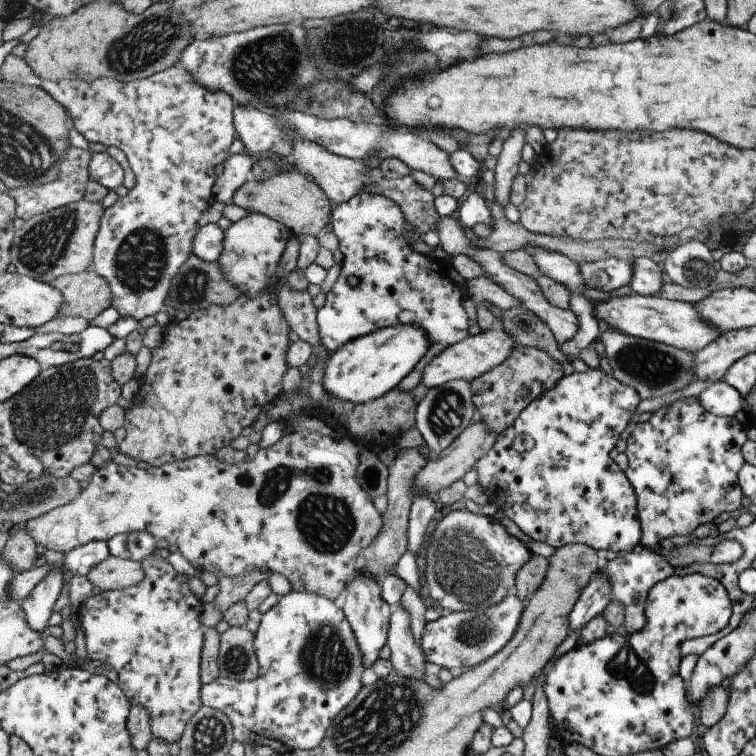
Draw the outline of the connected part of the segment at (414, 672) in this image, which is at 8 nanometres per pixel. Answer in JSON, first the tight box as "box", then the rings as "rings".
{"box":[388,604,427,681],"rings":[[[403,604],[393,608],[388,638],[390,659],[396,671],[401,671],[406,677],[423,681],[426,680],[427,660],[421,645],[414,637],[411,623],[410,614]]]}

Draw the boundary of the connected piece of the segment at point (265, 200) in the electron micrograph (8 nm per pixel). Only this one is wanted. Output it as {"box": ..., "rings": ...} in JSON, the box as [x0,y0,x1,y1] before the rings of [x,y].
{"box":[233,168,335,236],"rings":[[[297,168],[262,181],[252,178],[235,193],[233,203],[249,213],[261,213],[282,222],[297,236],[317,236],[329,221],[332,222],[335,208],[335,204],[322,187]]]}

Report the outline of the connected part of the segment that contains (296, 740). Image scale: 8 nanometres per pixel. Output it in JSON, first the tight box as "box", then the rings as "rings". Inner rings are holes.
{"box":[202,590,366,755],"rings":[[[292,590],[289,594],[286,594],[281,598],[279,604],[276,604],[266,613],[262,613],[260,624],[255,633],[256,639],[254,647],[257,650],[261,670],[259,676],[255,680],[248,682],[229,681],[228,678],[220,676],[217,680],[204,685],[202,688],[202,701],[208,707],[223,711],[230,718],[230,721],[234,726],[234,735],[237,741],[255,746],[267,745],[273,747],[273,750],[276,751],[295,750],[298,753],[305,755],[322,744],[323,739],[327,736],[327,733],[330,730],[330,726],[334,724],[334,720],[339,716],[339,713],[358,697],[358,694],[364,687],[363,682],[361,682],[361,678],[363,678],[366,668],[364,665],[364,654],[360,649],[354,627],[350,623],[350,619],[347,618],[346,611],[343,608],[339,608],[339,606],[337,606],[337,604],[330,598],[311,593],[310,591]]]}

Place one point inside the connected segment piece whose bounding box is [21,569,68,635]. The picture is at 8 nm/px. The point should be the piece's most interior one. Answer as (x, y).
(39, 605)

